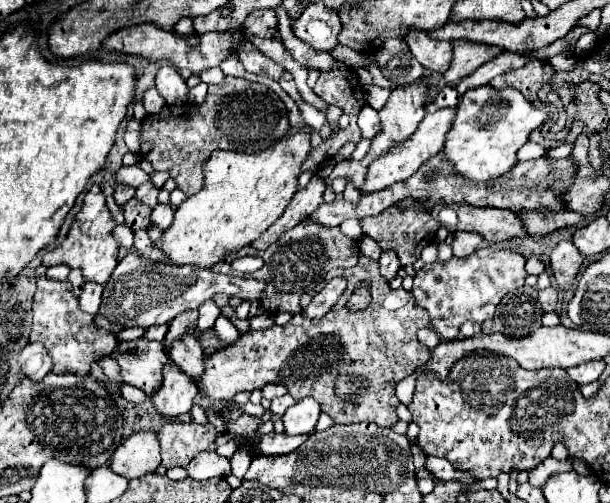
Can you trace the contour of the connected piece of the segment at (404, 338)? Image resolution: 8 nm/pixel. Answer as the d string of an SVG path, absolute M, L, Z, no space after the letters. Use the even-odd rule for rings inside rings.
M361 254L357 266L343 270L343 276L349 280L349 286L357 286L357 282L369 284L371 302L367 308L349 310L345 306L349 300L347 290L343 300L319 320L295 314L285 326L241 334L235 344L205 358L205 374L195 382L201 398L221 404L229 402L237 392L253 392L255 388L275 382L287 386L295 400L313 396L321 404L321 410L337 424L367 420L391 428L399 420L395 414L399 400L395 390L387 390L387 386L395 386L429 360L429 348L417 340L417 330L429 326L429 314L425 308L413 304L411 292L389 288L379 274L377 260ZM343 372L367 378L369 392L361 394L357 408L335 396L335 382Z

